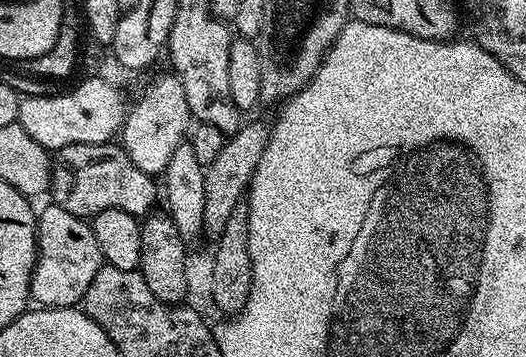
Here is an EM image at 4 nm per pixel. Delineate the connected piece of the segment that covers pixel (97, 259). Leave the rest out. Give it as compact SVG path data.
M47 205L47 209L43 213L41 210L36 217L38 257L34 261L30 295L39 306L47 309L69 309L77 306L88 287L92 287L96 271L104 264L102 252L89 220L72 215L72 211L64 211L59 205Z

